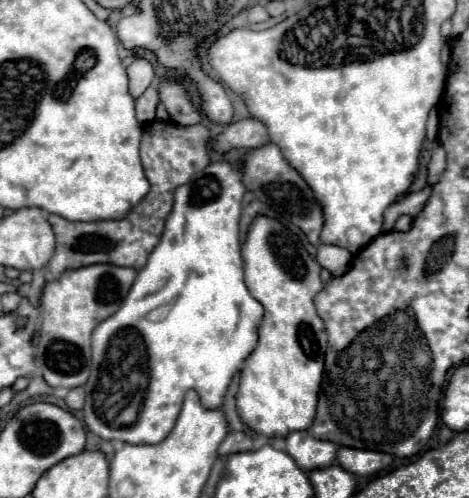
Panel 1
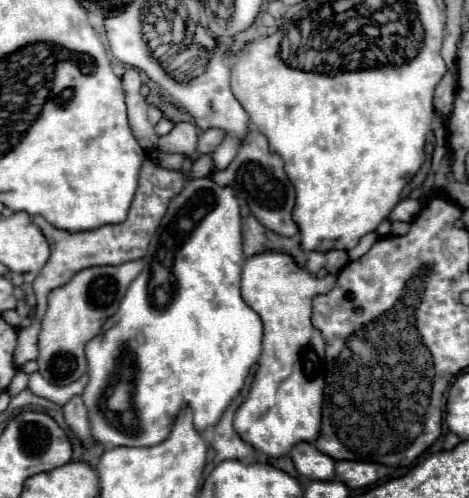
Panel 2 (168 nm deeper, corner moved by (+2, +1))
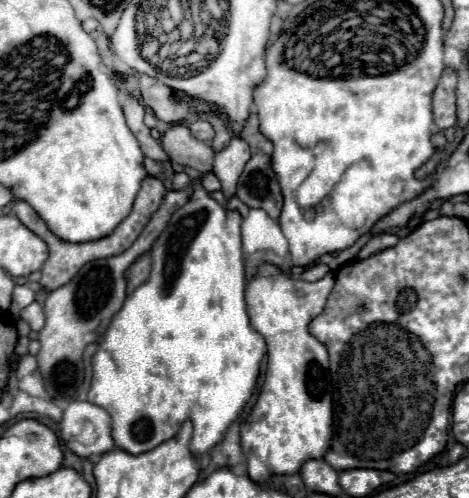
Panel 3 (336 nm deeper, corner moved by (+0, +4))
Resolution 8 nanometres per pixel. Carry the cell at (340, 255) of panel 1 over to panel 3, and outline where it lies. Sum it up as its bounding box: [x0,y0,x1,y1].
[302,264,330,282]

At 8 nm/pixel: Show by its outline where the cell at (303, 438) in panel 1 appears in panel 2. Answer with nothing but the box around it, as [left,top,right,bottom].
[290,443,334,479]

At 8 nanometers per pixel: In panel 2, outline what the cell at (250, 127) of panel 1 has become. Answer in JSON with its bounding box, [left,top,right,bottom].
[198,129,224,153]

